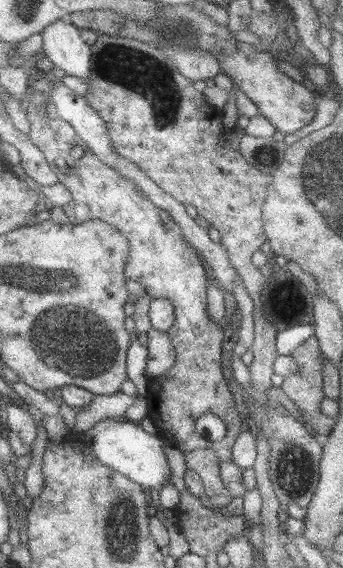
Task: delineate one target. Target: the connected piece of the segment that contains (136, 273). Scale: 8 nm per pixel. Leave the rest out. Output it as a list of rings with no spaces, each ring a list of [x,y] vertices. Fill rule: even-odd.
[[[29,115],[29,133],[28,138],[39,151],[43,153],[45,161],[57,176],[58,182],[62,183],[67,191],[70,193],[70,200],[60,206],[68,222],[78,224],[90,219],[100,219],[109,225],[116,227],[120,234],[123,234],[129,244],[129,254],[125,260],[125,268],[123,268],[123,275],[127,280],[136,282],[147,294],[149,298],[164,298],[173,305],[174,319],[173,325],[169,327],[165,336],[169,338],[171,346],[174,347],[175,357],[174,362],[168,370],[165,370],[161,375],[155,378],[148,378],[147,393],[145,399],[148,403],[148,415],[154,427],[158,430],[157,435],[165,438],[169,445],[179,449],[181,452],[193,451],[199,448],[209,448],[216,450],[218,457],[219,475],[225,489],[231,495],[231,501],[222,508],[217,508],[211,504],[203,492],[203,484],[198,475],[193,470],[186,470],[184,473],[184,487],[191,494],[194,495],[201,503],[209,509],[221,512],[222,514],[241,515],[242,503],[246,489],[242,484],[242,470],[239,469],[231,461],[231,450],[237,434],[242,430],[239,413],[235,409],[235,403],[231,393],[227,390],[227,384],[223,380],[221,374],[221,345],[223,340],[223,328],[220,325],[209,320],[207,315],[207,299],[206,287],[211,281],[210,273],[205,267],[205,264],[199,258],[199,254],[195,249],[187,243],[183,237],[181,228],[171,219],[169,214],[165,215],[165,211],[161,211],[159,207],[153,205],[151,200],[133,183],[122,175],[119,175],[112,167],[106,166],[87,146],[86,143],[78,136],[70,123],[59,118],[50,119],[45,115]],[[71,147],[81,147],[83,154],[79,158],[73,158],[69,151]],[[60,157],[64,159],[69,168],[72,169],[69,174],[62,174],[53,164],[53,161]],[[204,414],[212,414],[223,423],[225,423],[225,435],[221,441],[211,441],[205,437],[196,427],[196,418]]]

